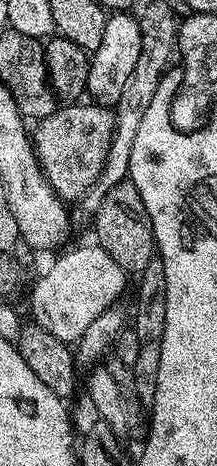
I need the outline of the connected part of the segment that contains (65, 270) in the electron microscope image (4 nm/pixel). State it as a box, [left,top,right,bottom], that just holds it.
[28,245,127,345]

